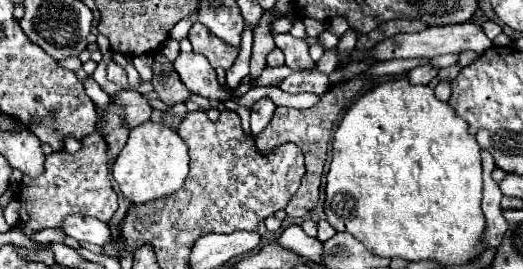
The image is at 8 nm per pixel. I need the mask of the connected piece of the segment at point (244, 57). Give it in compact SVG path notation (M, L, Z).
M246 27L242 33L242 45L240 45L240 55L236 63L226 71L226 83L228 87L236 89L244 77L250 73L250 55L252 55L252 29Z

